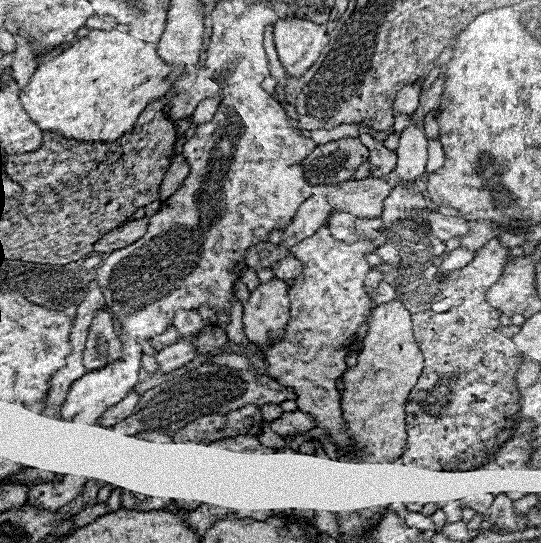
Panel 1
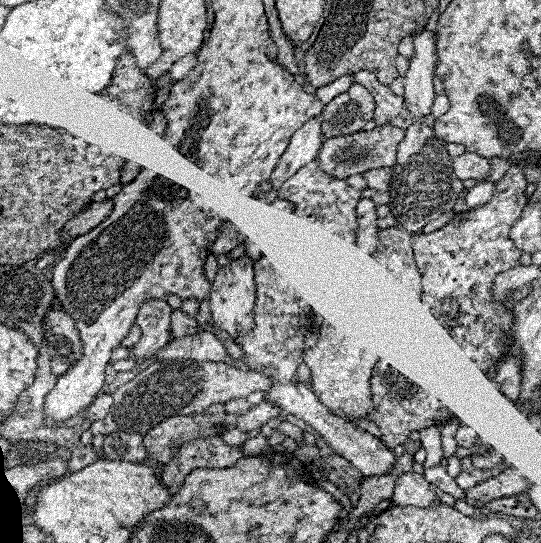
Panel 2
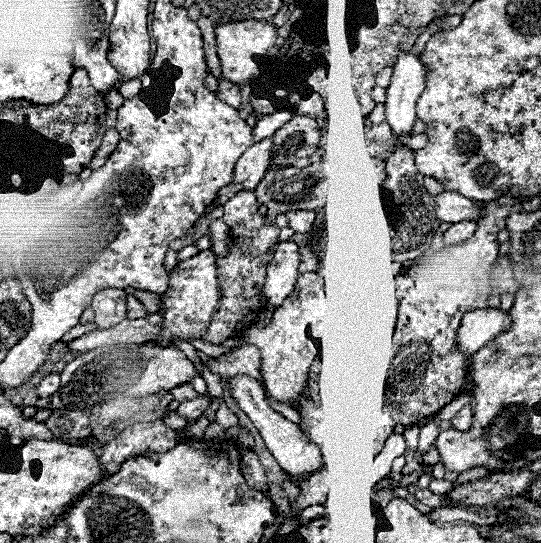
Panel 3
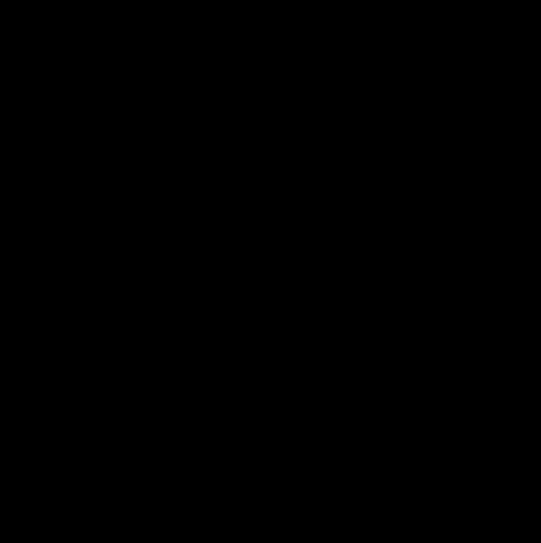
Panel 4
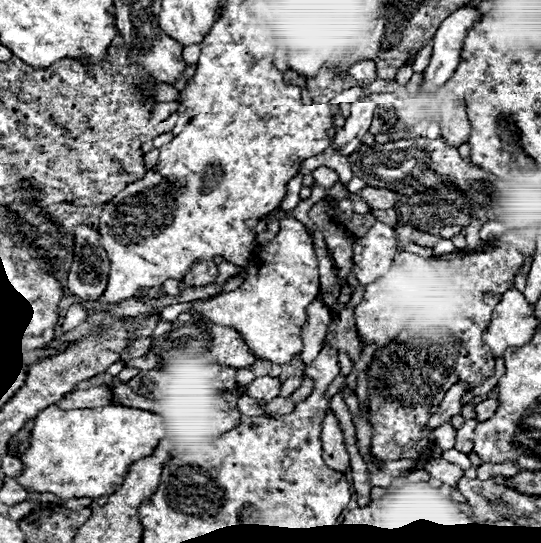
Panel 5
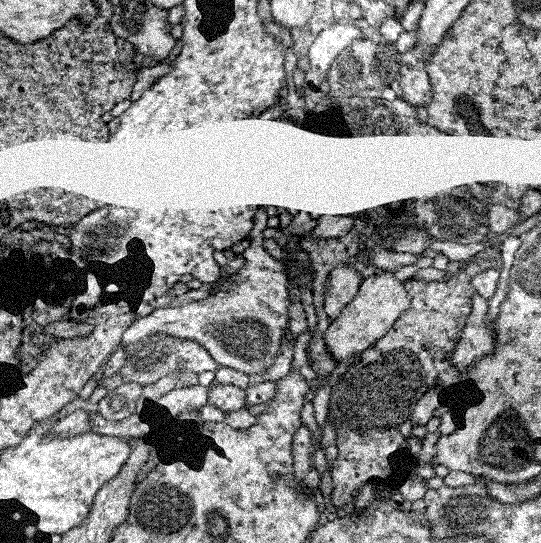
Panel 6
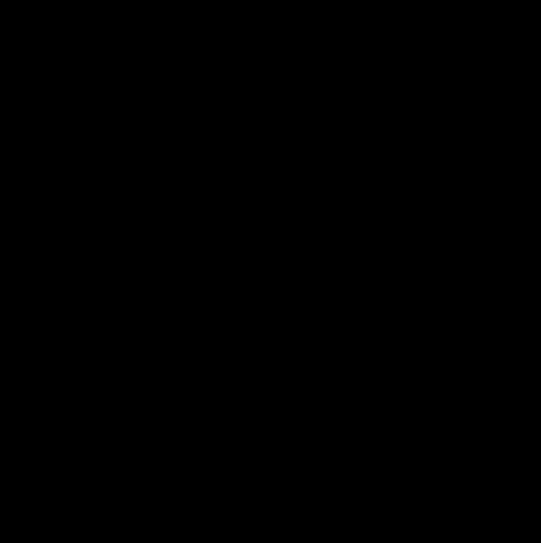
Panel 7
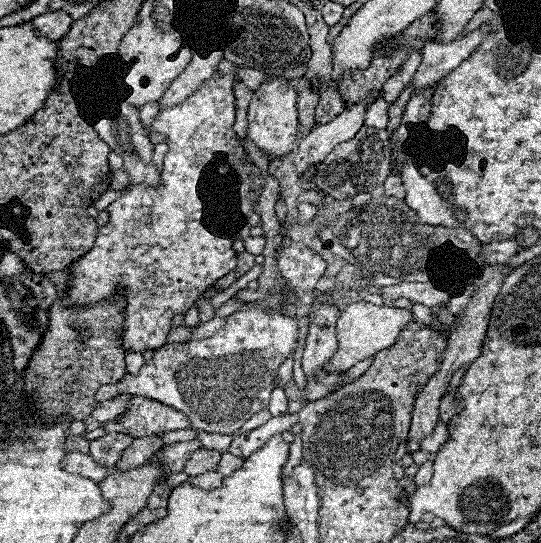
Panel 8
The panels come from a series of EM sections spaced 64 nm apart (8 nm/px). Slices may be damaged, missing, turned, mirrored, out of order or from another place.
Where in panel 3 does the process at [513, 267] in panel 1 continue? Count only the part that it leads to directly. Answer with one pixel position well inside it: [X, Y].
[502, 275]

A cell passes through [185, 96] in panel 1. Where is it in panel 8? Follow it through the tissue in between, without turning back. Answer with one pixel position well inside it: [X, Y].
[158, 50]

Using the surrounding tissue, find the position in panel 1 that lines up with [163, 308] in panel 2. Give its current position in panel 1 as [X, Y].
[196, 322]

